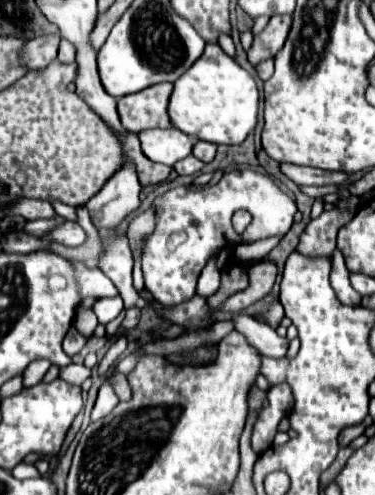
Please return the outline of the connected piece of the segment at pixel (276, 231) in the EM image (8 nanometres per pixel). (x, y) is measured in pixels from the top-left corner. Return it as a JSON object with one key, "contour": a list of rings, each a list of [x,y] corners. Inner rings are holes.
{"contour":[[[253,168],[225,172],[217,184],[203,190],[191,190],[187,186],[171,188],[169,192],[157,196],[151,208],[155,210],[157,222],[153,232],[139,246],[139,262],[145,288],[163,306],[177,306],[195,296],[199,274],[215,252],[253,244],[271,236],[285,236],[291,230],[293,216],[297,212],[295,202],[275,184],[275,180]],[[235,210],[247,210],[253,216],[243,234],[237,234],[231,224]]]}

